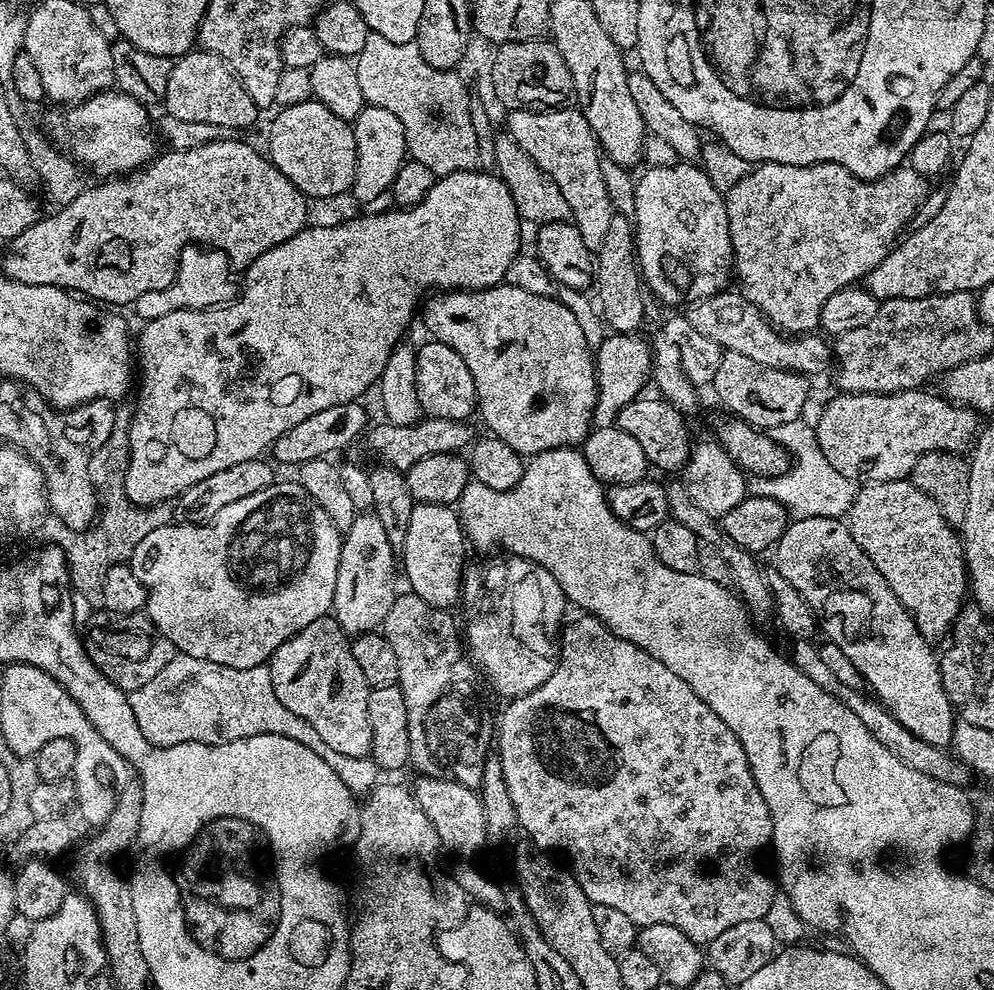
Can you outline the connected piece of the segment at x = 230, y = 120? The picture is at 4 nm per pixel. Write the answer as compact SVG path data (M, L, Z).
M207 50L186 52L173 63L163 107L168 114L185 122L214 123L235 130L250 127L258 115L254 98L246 94L242 82L233 74L232 67Z

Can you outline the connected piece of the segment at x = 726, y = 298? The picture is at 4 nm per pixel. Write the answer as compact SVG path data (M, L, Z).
M725 290L705 300L698 300L687 309L686 315L690 326L694 326L698 334L710 338L710 342L718 342L718 346L724 352L742 354L754 362L762 362L762 366L798 372L801 376L809 378L815 378L827 368L829 371L834 352L829 345L828 348L824 345L823 335L785 334L773 328L758 310L758 306L750 303L739 290Z

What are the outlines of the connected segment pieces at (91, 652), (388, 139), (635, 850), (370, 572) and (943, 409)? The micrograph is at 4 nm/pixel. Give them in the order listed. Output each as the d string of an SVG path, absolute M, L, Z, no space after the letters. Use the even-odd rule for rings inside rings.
M96 610L88 620L88 633L83 633L84 649L98 670L123 692L138 690L155 678L177 656L176 647L154 626L147 615L119 616L113 612Z
M368 106L355 121L352 133L356 139L356 169L350 196L364 204L372 204L391 189L394 178L398 178L398 170L404 165L408 147L402 122L398 122L390 110Z
M584 614L579 618L581 620L574 621L572 625L569 623L563 629L558 641L558 659L554 674L550 674L550 678L546 678L546 682L542 682L542 686L538 686L538 690L525 696L511 697L505 703L508 705L505 706L500 720L498 716L498 755L502 762L502 774L506 774L506 790L510 790L510 802L514 802L517 825L522 829L522 832L524 828L525 834L530 836L538 847L557 848L558 851L565 852L572 859L571 871L592 905L614 906L614 910L622 910L622 914L626 914L626 918L630 918L630 922L634 922L640 928L658 926L659 924L678 926L678 930L682 930L682 934L686 934L686 938L690 938L695 944L707 946L710 942L714 942L714 938L718 938L718 934L730 930L730 926L738 926L738 922L765 919L769 915L767 912L771 910L772 903L776 900L776 892L778 896L778 884L773 873L771 876L764 869L764 855L769 855L772 846L772 819L770 810L758 790L758 782L754 782L754 774L750 770L750 762L746 758L746 750L742 750L742 742L738 742L734 730L730 730L730 726L726 726L726 722L722 722L722 718L718 718L718 714L714 714L714 710L710 710L710 706L706 706L706 702L702 702L702 698L698 698L698 694L694 694L694 690L690 690L690 686L686 686L686 682L682 682L682 678L678 678L678 674L674 674L674 670L662 666L662 662L658 662L658 658L654 658L650 654L646 654L646 650L634 646L634 642L626 642L626 638L618 638L595 616Z
M375 514L357 515L350 530L342 536L338 582L334 582L334 602L331 611L331 615L336 617L338 626L342 626L342 630L348 637L355 638L367 632L375 632L383 625L386 614L390 614L390 606L394 606L398 595L396 576L398 580L398 554L390 546L382 522L378 522Z
M913 390L911 392L840 392L814 420L818 446L826 454L830 466L853 482L890 482L911 477L914 462L931 452L963 453L978 435L977 413L973 409L952 403L943 395Z

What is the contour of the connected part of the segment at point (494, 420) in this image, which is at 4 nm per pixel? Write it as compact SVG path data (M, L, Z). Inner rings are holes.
M503 282L494 288L448 290L432 295L422 304L424 324L432 331L431 339L462 354L474 377L478 416L484 419L491 435L502 438L506 446L514 446L525 458L546 450L583 445L593 427L592 411L596 408L594 352L588 349L588 336L579 318L560 298L529 294Z

